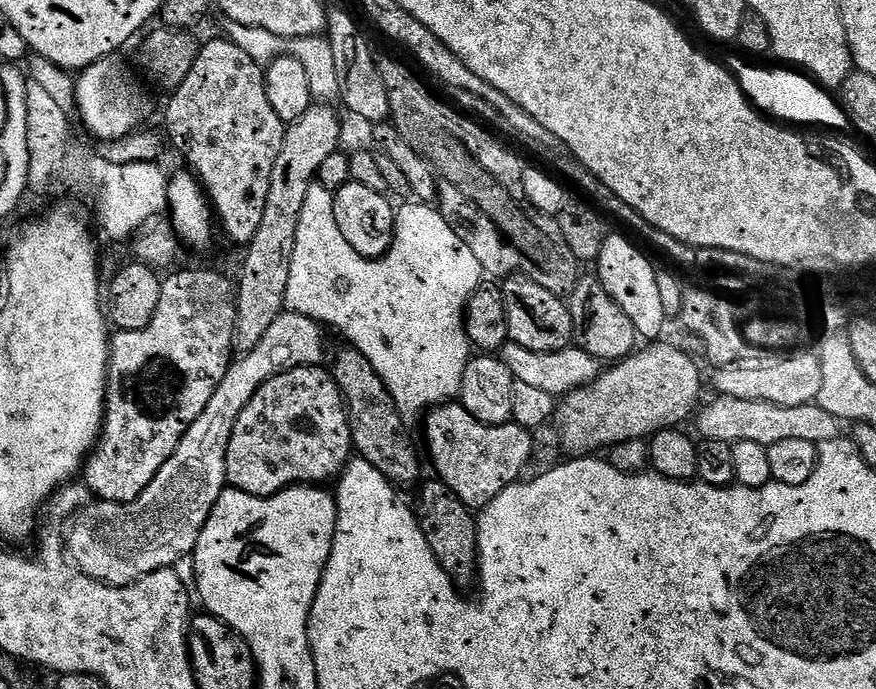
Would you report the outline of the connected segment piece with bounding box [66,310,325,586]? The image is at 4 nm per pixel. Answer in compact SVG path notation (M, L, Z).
M283 311L278 318L274 318L270 330L262 334L262 340L249 352L233 359L231 366L226 370L226 378L218 382L210 402L206 402L206 410L198 414L198 418L186 430L181 438L180 445L174 454L158 470L154 482L142 490L142 494L134 502L119 504L118 502L92 502L92 505L71 521L72 529L68 532L66 552L71 563L84 572L92 580L101 580L103 584L133 584L146 574L154 574L163 568L173 567L178 558L195 553L196 543L202 534L202 526L210 518L218 498L226 487L226 450L230 446L230 434L234 434L234 422L238 422L238 414L246 410L246 402L258 394L258 390L270 378L278 374L286 374L295 368L315 368L323 365L324 360L324 332L317 321L311 320L297 312Z

